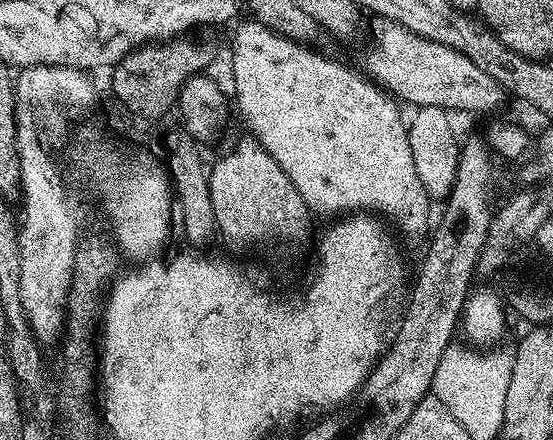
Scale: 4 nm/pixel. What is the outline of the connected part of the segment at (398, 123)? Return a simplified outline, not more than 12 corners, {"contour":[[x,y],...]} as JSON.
{"contour":[[249,18],[248,131],[308,211],[415,236],[430,197],[398,101]]}

